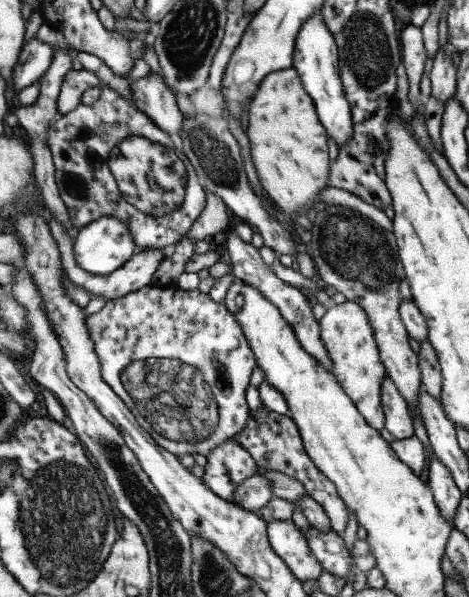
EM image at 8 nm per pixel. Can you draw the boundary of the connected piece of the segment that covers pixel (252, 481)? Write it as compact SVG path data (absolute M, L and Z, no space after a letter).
M255 475L247 478L234 492L234 502L248 511L258 513L275 497L272 484L265 476Z

